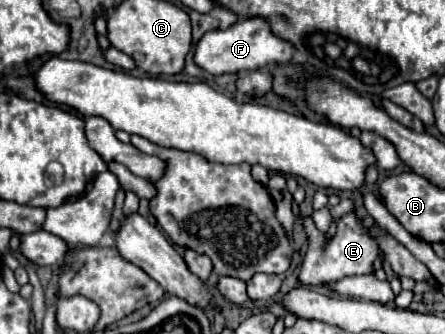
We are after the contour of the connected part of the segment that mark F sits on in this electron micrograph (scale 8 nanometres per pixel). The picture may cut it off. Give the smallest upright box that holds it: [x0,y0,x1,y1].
[193,18,293,74]

